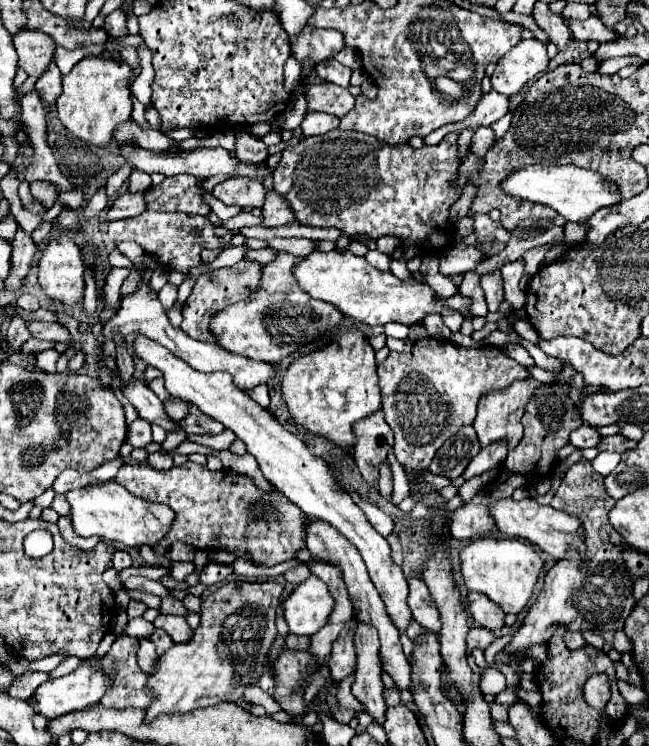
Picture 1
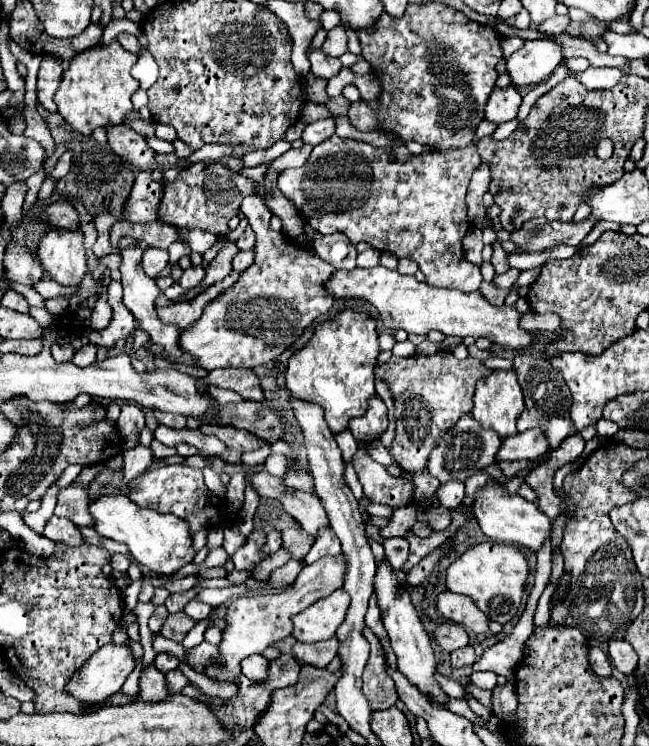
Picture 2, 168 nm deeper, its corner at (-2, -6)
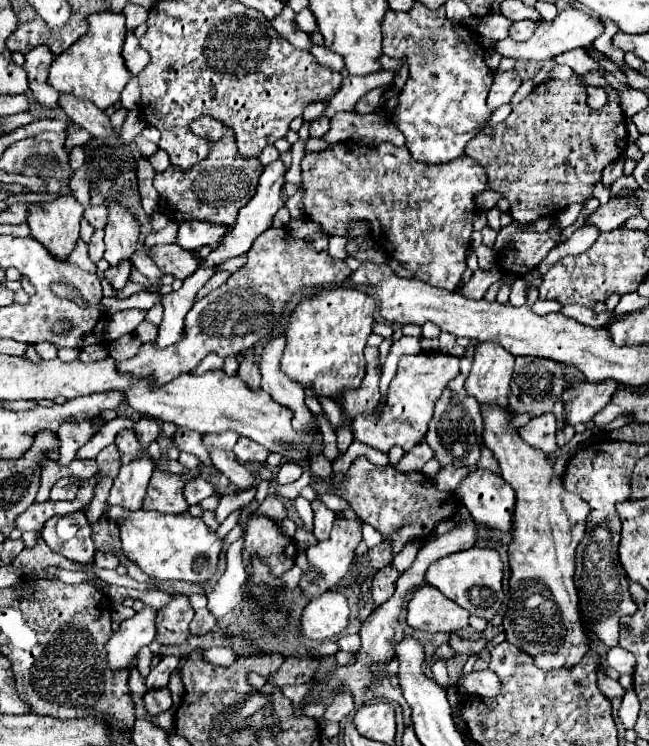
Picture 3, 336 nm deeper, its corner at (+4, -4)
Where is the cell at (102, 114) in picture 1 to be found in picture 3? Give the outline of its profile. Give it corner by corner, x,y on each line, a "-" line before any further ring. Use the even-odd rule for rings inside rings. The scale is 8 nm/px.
94,13
88,17
90,29
70,49
58,55
50,67
48,85
60,93
70,93
76,99
88,99
100,109
108,109
120,103
120,93
130,81
130,71
122,59
122,45
126,37
126,25
122,13

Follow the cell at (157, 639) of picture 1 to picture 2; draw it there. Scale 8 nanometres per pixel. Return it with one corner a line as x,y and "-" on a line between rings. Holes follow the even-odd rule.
158,653
158,657
156,657
156,661
154,661
154,665
158,667
158,671
160,673
168,673
168,671
172,671
172,669
176,669
178,665
180,665
180,659
178,657
174,657
174,655
168,655
168,653

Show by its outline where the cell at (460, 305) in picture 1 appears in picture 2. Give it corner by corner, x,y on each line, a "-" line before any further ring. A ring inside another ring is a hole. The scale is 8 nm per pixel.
382,265
372,269
352,269
352,271
338,271
328,281
326,289
336,299
366,299
372,303
382,317
384,327
388,329
404,329
406,333
426,335
428,331
436,329
444,335
458,335
458,337
486,337
492,343
508,347
512,351
528,349
536,343
540,331
528,331
520,327
520,311
516,307
494,307
490,305
480,291
462,293
458,289
442,289
432,287
428,283
420,283
412,275
402,275
398,271
390,271

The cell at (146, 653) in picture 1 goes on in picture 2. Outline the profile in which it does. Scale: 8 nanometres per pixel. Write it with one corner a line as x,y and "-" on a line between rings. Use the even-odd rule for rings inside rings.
150,665
148,669
142,671
142,675
140,675
140,693
142,693
140,699
146,701
146,703
158,703
158,701
164,701
168,697
166,677
154,665

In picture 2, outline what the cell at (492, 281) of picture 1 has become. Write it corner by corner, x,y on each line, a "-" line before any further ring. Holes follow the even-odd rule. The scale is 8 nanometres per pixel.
496,241
496,243
492,243
492,265
494,265
494,269
496,269
496,273
500,275
500,273
506,273
508,269
510,269
510,265
508,265
508,261
506,261
506,251
502,249
502,245

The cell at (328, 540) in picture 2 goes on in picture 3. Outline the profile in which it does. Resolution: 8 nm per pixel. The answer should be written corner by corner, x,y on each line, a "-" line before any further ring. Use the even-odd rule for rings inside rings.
318,499
312,501
312,511
314,511
314,531
312,533
318,541
326,541
334,525
334,513

